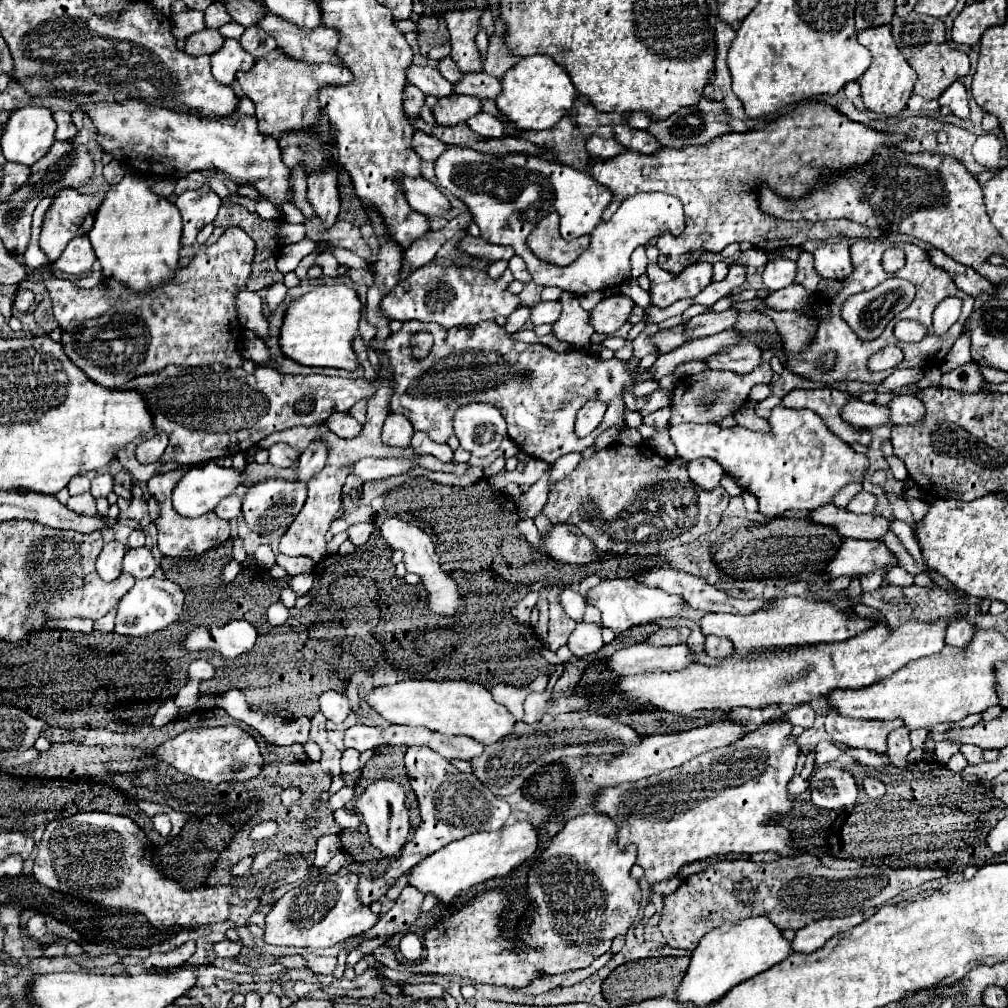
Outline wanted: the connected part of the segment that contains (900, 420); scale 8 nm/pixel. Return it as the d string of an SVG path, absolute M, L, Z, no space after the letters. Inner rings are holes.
M895 396L889 402L891 422L895 426L909 426L913 422L921 422L925 416L925 404L915 396Z

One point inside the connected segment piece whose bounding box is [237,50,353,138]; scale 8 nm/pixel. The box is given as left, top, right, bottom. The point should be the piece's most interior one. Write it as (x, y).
(286, 93)

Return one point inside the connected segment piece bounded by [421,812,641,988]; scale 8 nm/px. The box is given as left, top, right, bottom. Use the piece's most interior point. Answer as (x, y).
(585, 897)

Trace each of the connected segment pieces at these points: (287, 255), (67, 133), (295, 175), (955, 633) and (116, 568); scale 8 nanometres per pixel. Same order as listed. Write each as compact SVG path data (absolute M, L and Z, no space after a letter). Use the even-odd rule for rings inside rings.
M309 238L301 240L301 242L297 242L297 244L289 244L289 246L285 246L283 252L281 252L281 256L279 256L279 260L277 260L277 268L279 268L283 274L293 272L293 270L297 268L297 264L301 262L301 258L307 256L307 254L311 254L313 250L315 250L315 242L309 240Z
M59 110L53 114L55 122L57 122L57 132L55 132L55 140L71 140L77 134L77 128L71 120L71 112Z
M295 166L295 170L291 172L291 190L293 190L293 202L295 206L305 214L307 220L317 218L313 212L313 206L307 200L307 184L305 184L305 170L303 166Z
M959 620L947 628L945 642L951 646L965 646L965 642L969 644L969 640L973 638L973 634L973 624L967 620Z
M109 542L103 546L95 566L97 566L97 574L105 580L111 582L115 578L121 576L121 560L125 556L125 546L119 542Z

